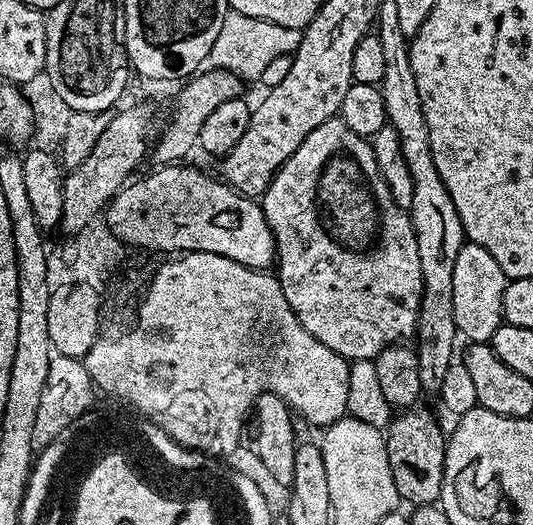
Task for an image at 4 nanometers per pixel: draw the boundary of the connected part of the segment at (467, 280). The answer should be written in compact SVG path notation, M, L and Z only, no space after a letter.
M464 243L460 255L456 255L456 267L452 267L452 311L459 334L470 343L489 342L490 336L504 322L502 304L508 278L500 271L500 263L484 251L484 247Z

